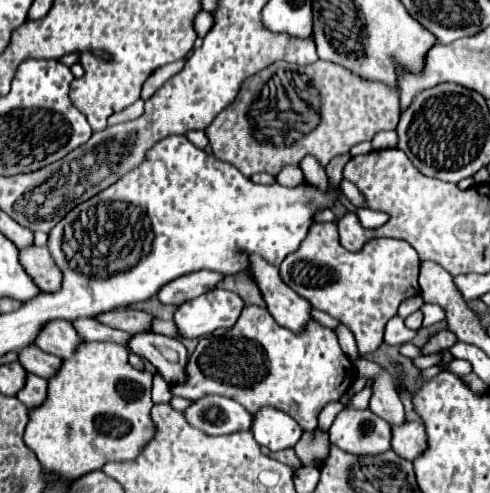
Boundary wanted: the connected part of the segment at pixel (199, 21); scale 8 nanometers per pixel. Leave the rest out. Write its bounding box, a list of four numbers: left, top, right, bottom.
[195,11,213,37]

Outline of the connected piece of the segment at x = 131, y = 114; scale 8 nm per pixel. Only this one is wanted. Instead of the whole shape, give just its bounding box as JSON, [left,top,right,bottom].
[109,99,143,125]

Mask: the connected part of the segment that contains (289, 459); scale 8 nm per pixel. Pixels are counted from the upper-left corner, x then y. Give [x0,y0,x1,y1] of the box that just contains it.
[263,449,301,471]

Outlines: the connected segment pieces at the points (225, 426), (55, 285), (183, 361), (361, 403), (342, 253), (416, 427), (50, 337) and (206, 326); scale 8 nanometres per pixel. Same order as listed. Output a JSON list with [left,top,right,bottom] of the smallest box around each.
[[185,395,253,435],[19,245,63,293],[127,333,189,383],[345,387,371,409],[281,223,419,355],[393,421,427,461],[35,319,85,359],[175,289,243,337]]

